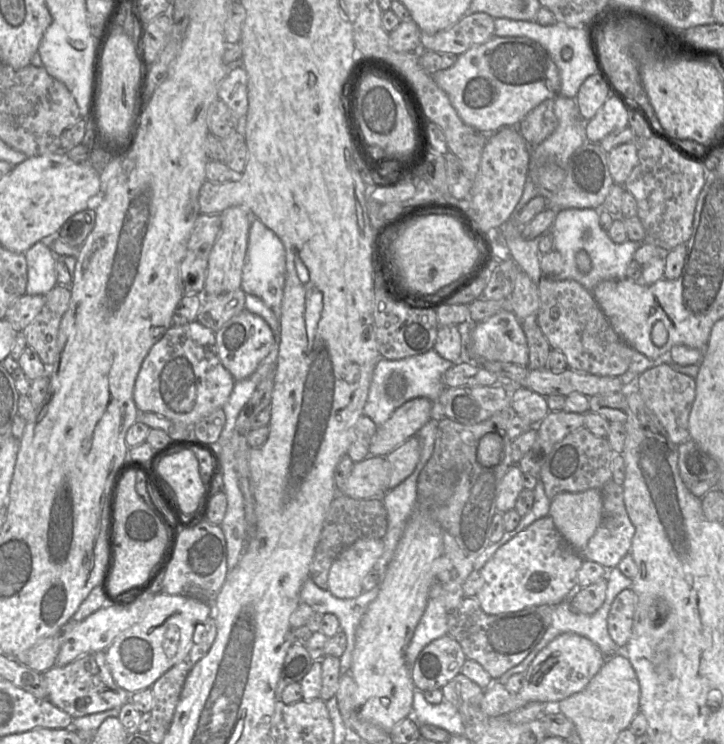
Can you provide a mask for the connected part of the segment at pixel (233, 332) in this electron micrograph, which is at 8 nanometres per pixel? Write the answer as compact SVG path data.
M243 309L225 322L215 332L215 338L221 363L231 373L235 381L252 375L274 344L274 335L267 322L261 316L247 309Z

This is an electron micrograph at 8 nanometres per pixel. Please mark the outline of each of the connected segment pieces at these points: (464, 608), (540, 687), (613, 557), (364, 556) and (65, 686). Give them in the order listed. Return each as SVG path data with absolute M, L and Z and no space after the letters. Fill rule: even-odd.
M465 597L447 614L447 635L462 647L467 659L478 662L492 679L520 664L539 643L552 622L555 605L532 606L513 613L486 614L476 597Z
M571 632L563 633L538 653L525 672L524 684L515 696L523 703L542 702L555 708L559 701L582 691L605 661L606 657L590 639Z
M612 479L600 491L603 501L602 519L581 555L584 560L597 562L605 569L612 569L630 552L635 527L626 511L622 484Z
M359 539L346 547L330 567L327 590L339 599L361 595L363 580L371 573L383 551L382 539Z
M105 651L86 654L63 667L53 667L43 673L48 690L47 700L73 719L115 707L130 701L131 694L118 686L106 661Z

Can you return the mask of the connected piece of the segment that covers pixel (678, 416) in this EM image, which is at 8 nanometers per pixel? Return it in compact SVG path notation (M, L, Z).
M659 363L640 374L634 385L647 408L661 422L674 444L679 445L690 438L688 419L696 394L695 379L675 371L668 363Z

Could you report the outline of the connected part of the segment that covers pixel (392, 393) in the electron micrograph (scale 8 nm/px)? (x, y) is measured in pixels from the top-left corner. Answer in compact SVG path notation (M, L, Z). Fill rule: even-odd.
M433 349L426 352L426 353L416 355L416 356L407 357L407 358L400 359L400 360L388 360L388 359L385 359L385 358L381 358L379 360L379 362L377 363L377 365L375 366L375 369L374 369L374 372L373 372L373 377L372 377L371 384L370 384L369 391L368 391L367 401L366 401L366 404L365 404L364 409L363 409L363 415L369 417L376 424L376 426L379 427L383 423L385 423L390 418L390 416L393 414L393 412L396 409L398 409L400 406L402 406L403 404L405 404L406 402L408 402L408 401L410 401L414 398L424 397L424 398L429 399L431 402L433 402L432 409L431 409L431 419L435 419L437 421L443 420L444 418L446 418L446 416L445 416L445 413L444 413L444 408L439 402L439 397L440 397L442 391L446 388L446 386L443 382L443 375L447 370L452 368L452 366L458 365L458 364L461 364L461 363L462 363L462 360L459 361L456 364L453 364L452 362L450 362L450 361L444 359L443 357L441 357Z

